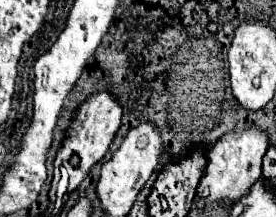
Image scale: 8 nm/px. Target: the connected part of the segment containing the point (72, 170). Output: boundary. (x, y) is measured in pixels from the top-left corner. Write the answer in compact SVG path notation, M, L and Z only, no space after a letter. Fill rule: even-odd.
M102 89L102 91L96 91L92 95L88 95L88 99L76 109L76 119L74 119L74 125L72 125L72 135L68 139L68 143L64 143L64 147L60 149L60 159L58 159L58 165L64 165L68 175L70 175L70 185L68 185L68 193L74 191L80 181L88 175L88 171L92 169L94 163L98 163L106 149L110 147L112 139L114 139L114 133L118 131L120 127L120 119L122 119L122 107L120 107L120 101L118 101L118 95L110 89ZM72 153L78 153L80 155L80 163L78 167L72 167L68 161L70 161L70 155Z

